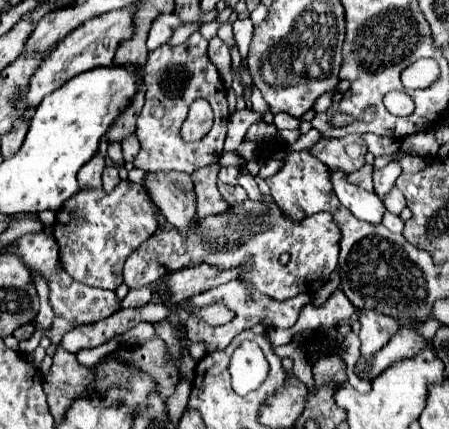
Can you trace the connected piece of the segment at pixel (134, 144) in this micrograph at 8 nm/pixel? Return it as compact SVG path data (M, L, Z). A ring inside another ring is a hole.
M134 135L134 137L126 137L126 139L122 141L122 153L124 153L124 161L132 163L132 161L136 159L138 151L140 151L140 143L138 143L138 137L136 137L136 135Z

